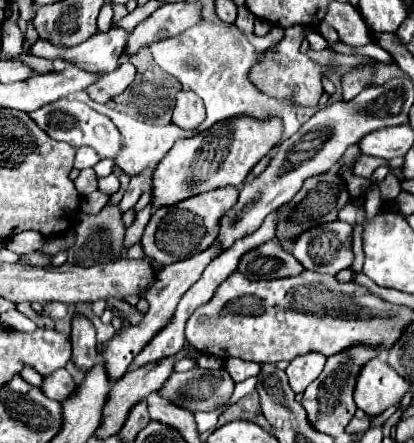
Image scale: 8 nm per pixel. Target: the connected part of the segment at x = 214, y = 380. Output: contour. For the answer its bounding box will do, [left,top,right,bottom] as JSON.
[159,367,235,413]

